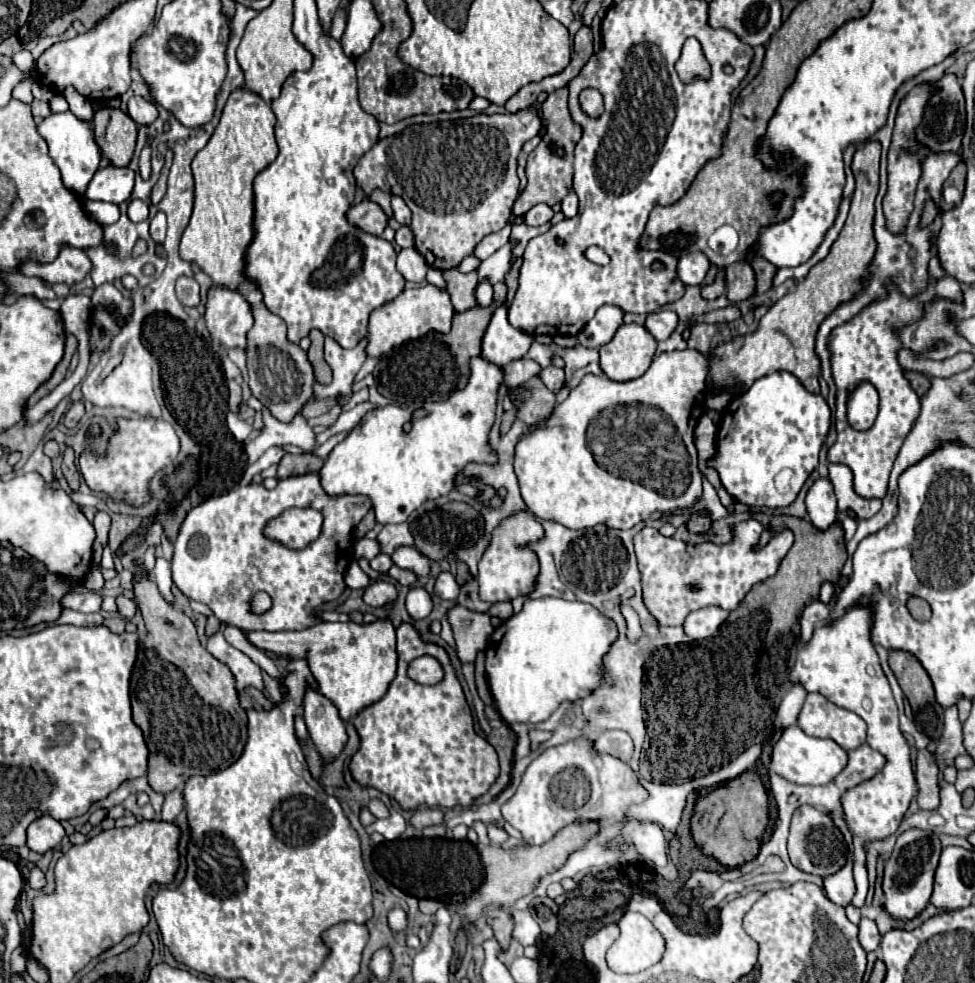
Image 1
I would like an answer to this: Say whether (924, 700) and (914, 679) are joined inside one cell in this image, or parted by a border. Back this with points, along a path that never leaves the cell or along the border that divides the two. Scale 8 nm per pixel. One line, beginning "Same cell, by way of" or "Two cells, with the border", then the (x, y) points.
Same cell, by way of (918, 690)

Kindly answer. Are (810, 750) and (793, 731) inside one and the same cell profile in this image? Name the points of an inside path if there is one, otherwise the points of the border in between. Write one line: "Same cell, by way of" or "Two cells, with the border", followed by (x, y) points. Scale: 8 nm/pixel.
Same cell, by way of (803, 742)

